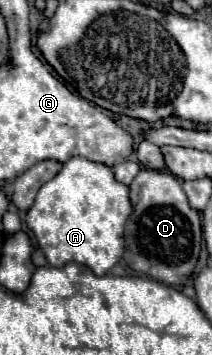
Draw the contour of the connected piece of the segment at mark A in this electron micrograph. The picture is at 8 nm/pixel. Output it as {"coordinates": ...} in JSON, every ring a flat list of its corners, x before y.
{"coordinates":[[72,157,52,181,40,187,26,215,26,223,34,231,38,247,52,267,74,261,102,275,108,273,124,253,124,223,130,213,130,187,116,181,112,167,98,165,84,157]]}

